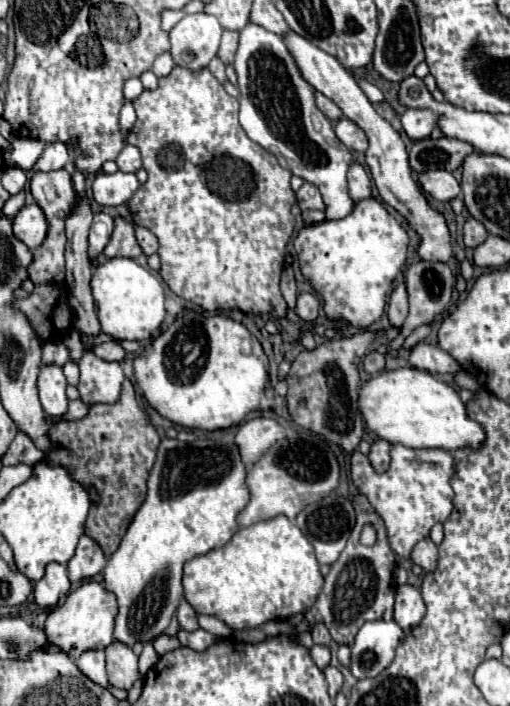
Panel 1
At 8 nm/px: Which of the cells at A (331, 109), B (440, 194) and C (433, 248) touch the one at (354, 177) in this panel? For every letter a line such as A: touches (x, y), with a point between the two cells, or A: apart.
A: apart
B: apart
C: touches (370, 178)

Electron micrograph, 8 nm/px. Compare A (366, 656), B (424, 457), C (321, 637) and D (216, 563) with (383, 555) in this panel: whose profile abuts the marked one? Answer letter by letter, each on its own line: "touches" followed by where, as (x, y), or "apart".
A: touches (365, 623)
B: touches (382, 521)
C: touches (327, 629)
D: touches (316, 596)

